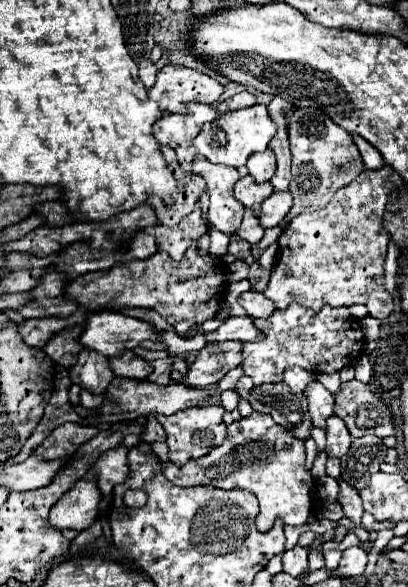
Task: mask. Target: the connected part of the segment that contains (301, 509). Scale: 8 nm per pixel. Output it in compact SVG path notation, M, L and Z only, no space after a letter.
M251 412L247 418L229 424L223 444L213 448L207 456L187 462L179 468L173 462L167 462L163 466L163 474L171 484L181 488L215 486L225 490L243 488L253 492L259 500L255 524L261 532L269 531L277 518L289 526L307 524L313 508L313 478L305 470L305 444L293 438L283 426L275 424L273 418L259 412Z

